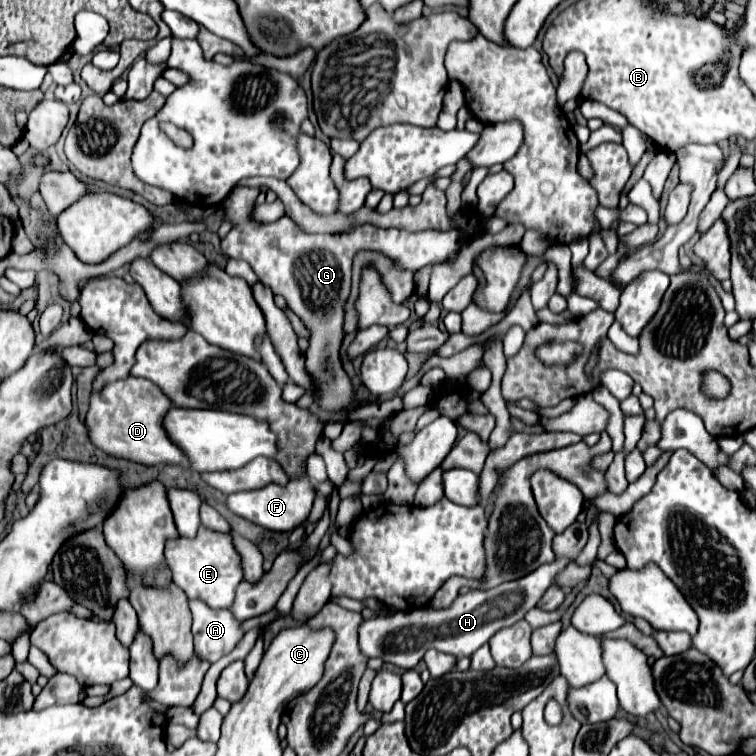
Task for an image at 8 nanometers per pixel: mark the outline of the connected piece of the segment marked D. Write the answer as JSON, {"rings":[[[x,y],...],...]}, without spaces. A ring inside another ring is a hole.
{"rings":[[[123,378],[107,384],[101,394],[95,394],[89,398],[91,406],[87,412],[87,428],[91,442],[119,458],[127,458],[145,466],[157,466],[157,464],[171,464],[171,466],[185,466],[191,468],[191,460],[183,450],[167,438],[163,418],[173,406],[167,396],[149,380],[145,378]]]}

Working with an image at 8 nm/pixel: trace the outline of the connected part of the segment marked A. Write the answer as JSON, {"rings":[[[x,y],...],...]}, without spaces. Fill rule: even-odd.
{"rings":[[[189,600],[193,614],[195,652],[207,662],[217,662],[229,654],[245,636],[243,622],[235,620],[229,610],[213,610],[199,600]]]}

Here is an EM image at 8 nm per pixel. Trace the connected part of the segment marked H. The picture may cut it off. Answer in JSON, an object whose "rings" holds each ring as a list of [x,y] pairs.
{"rings":[[[557,558],[551,564],[543,564],[543,568],[537,568],[535,572],[519,580],[505,582],[497,588],[489,588],[489,590],[473,588],[465,596],[459,596],[453,602],[453,606],[445,610],[435,610],[431,606],[425,606],[409,612],[397,612],[391,616],[377,616],[377,618],[363,620],[363,624],[359,626],[359,648],[367,658],[381,658],[385,664],[391,662],[405,670],[415,668],[429,648],[435,648],[445,654],[453,654],[457,658],[471,656],[485,642],[489,642],[489,638],[495,632],[523,620],[525,614],[531,608],[535,608],[535,604],[541,600],[547,588],[555,584],[555,576],[573,562],[575,560],[571,558]]]}

